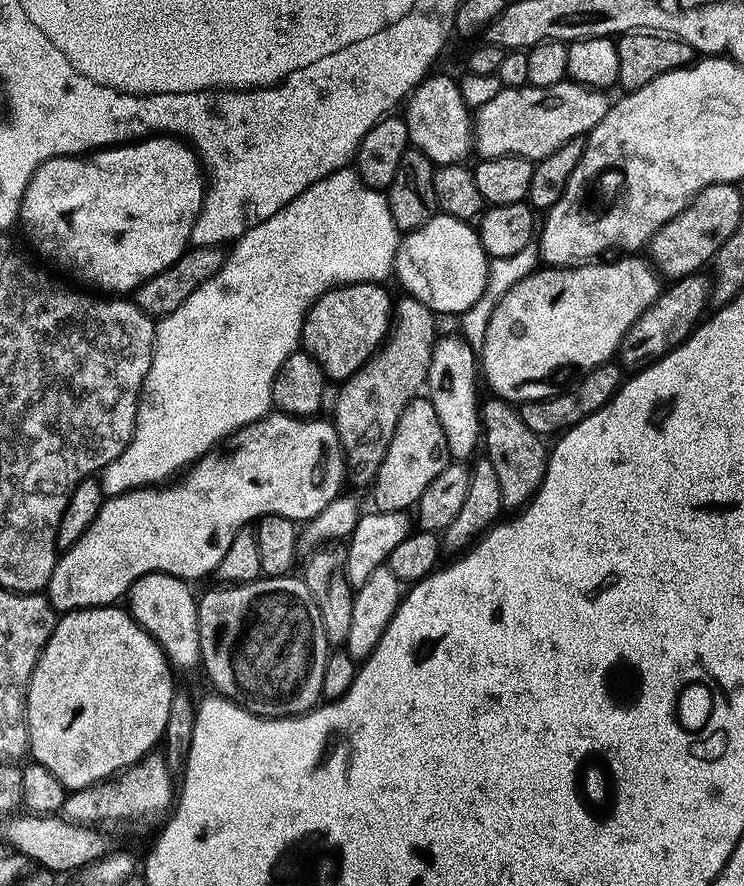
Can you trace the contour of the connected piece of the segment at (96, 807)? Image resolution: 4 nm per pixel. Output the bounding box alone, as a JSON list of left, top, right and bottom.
[63,753,176,829]

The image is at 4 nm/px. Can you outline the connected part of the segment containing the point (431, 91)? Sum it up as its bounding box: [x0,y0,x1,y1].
[406,75,474,168]

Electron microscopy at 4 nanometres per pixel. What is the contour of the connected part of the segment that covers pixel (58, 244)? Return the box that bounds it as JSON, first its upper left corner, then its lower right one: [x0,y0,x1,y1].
[19,136,206,294]

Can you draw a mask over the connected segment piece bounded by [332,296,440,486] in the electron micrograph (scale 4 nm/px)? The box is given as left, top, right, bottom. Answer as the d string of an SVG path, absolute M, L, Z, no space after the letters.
M404 296L397 301L394 308L393 329L389 333L386 345L383 345L368 360L366 366L345 381L341 387L340 399L332 411L332 423L336 428L340 445L343 448L347 471L354 476L355 482L364 486L371 485L385 460L388 441L392 440L397 430L397 424L402 414L417 399L427 385L430 366L433 362L433 352L440 333L436 326L437 315L432 313L425 304L416 299Z

